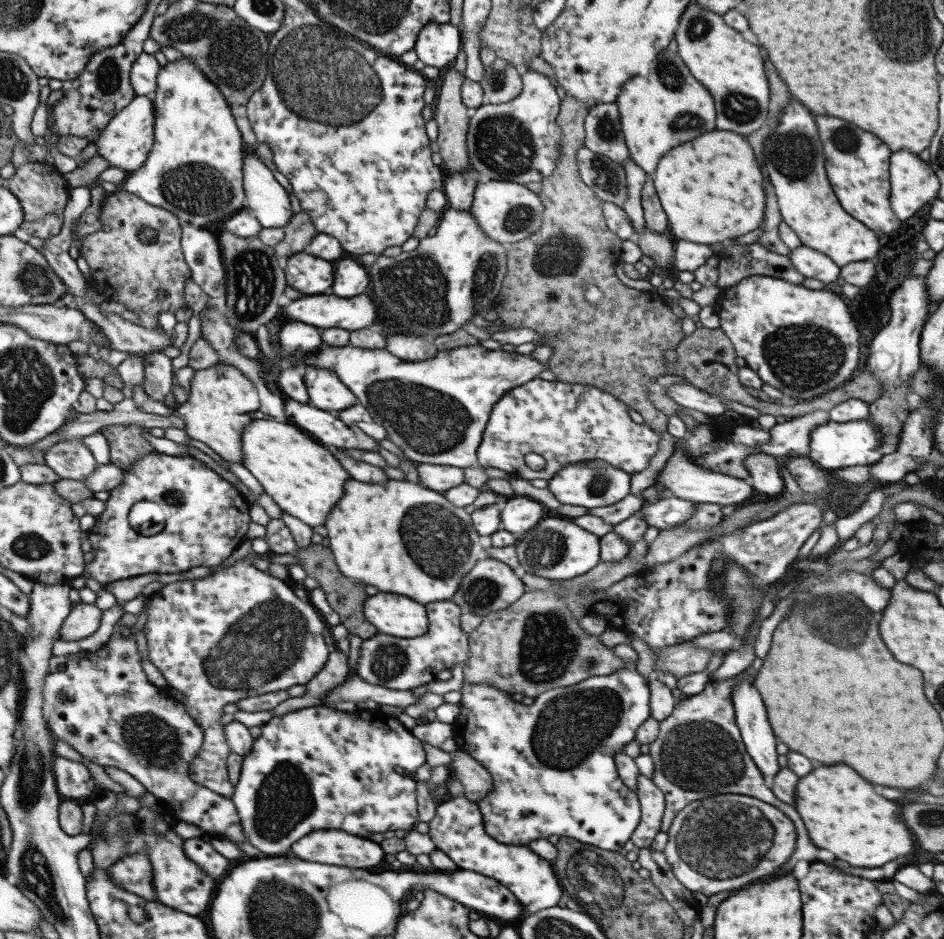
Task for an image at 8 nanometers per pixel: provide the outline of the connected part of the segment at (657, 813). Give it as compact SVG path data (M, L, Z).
M637 775L634 793L640 808L640 819L629 840L639 849L651 844L651 840L660 831L661 817L664 812L663 793L653 784L652 779Z

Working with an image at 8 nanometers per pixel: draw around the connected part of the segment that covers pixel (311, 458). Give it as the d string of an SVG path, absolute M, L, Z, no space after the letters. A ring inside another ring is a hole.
M251 420L241 431L241 452L243 452L243 466L251 472L261 484L263 492L271 496L271 500L287 514L299 518L307 526L319 526L323 524L329 508L341 498L343 494L343 482L349 478L345 470L335 462L335 458L319 444L305 438L301 432L297 432L289 424L273 422L273 420Z

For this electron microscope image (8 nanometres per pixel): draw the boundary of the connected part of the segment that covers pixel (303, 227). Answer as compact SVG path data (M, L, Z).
M303 211L293 214L282 229L283 238L275 245L275 254L281 262L287 256L302 251L316 234L312 222Z

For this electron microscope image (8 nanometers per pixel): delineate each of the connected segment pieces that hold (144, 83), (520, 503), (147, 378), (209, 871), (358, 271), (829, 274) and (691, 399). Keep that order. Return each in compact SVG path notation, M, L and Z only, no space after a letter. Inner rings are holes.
M140 53L129 72L129 83L133 93L137 96L150 96L157 86L157 70L159 64L152 55Z
M511 498L505 502L500 514L499 518L503 520L501 529L520 537L543 518L543 508L527 498Z
M157 352L144 355L143 361L144 377L141 384L143 392L149 398L162 402L172 386L171 359Z
M201 836L184 840L182 842L182 853L216 882L231 868L229 859L215 852Z
M349 256L342 257L335 264L334 274L331 292L341 298L351 298L351 296L361 294L370 281L365 266Z
M799 246L797 250L791 250L788 257L793 268L804 278L815 278L823 284L829 284L839 276L839 268L823 254L817 254L816 250Z
M669 385L667 396L685 409L697 410L708 417L723 416L726 406L722 397L699 390L693 385Z

